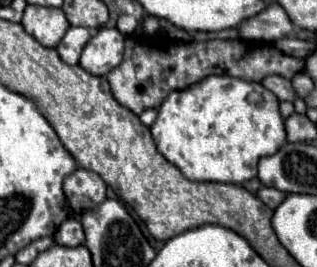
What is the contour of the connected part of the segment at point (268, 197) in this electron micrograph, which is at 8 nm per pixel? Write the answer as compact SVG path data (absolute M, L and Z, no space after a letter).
M261 188L259 190L259 198L269 206L269 208L277 208L281 202L283 202L283 198L285 198L285 194L283 192L279 192L279 190L275 190L275 188Z

